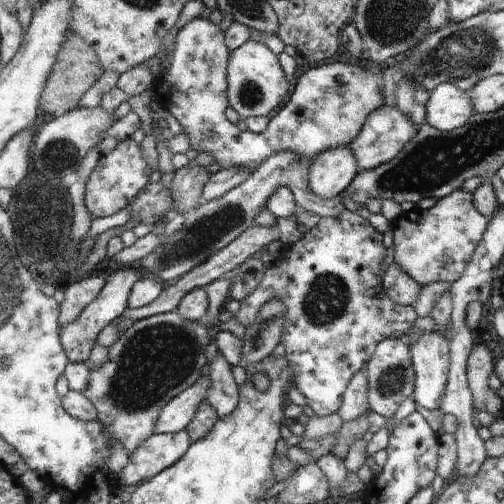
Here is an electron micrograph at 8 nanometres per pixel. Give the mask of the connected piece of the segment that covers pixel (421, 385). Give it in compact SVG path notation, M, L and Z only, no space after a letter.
M424 332L413 345L409 345L410 360L414 371L412 399L417 406L427 410L438 408L438 399L444 392L448 374L447 346L447 337L437 332Z

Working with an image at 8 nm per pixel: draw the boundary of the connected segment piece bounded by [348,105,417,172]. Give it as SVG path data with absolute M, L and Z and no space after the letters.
M383 105L367 116L355 139L348 145L353 156L357 171L367 171L383 165L397 157L399 150L411 141L417 127L405 116L402 116L396 106L390 108Z

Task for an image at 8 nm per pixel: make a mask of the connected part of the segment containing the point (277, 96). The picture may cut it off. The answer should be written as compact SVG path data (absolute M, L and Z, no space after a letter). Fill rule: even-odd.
M249 39L239 49L230 52L227 83L229 107L242 120L248 117L266 117L279 106L288 89L288 79L283 75L276 56L263 43Z

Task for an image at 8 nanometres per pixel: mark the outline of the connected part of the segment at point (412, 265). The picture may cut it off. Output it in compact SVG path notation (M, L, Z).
M463 188L455 190L448 196L436 199L436 204L432 208L425 210L413 208L402 213L399 219L391 224L395 249L393 261L419 286L440 281L451 282L459 278L460 274L465 271L475 246L486 230L487 222L488 219L477 213L473 207L472 194L465 192Z

